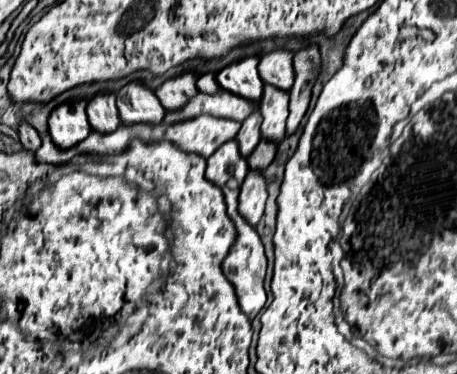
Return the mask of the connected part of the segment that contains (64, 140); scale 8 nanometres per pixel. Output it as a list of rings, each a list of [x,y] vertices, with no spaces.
[[[68,103],[60,105],[50,115],[50,139],[58,149],[70,149],[84,141],[92,127],[86,117],[86,103]]]

